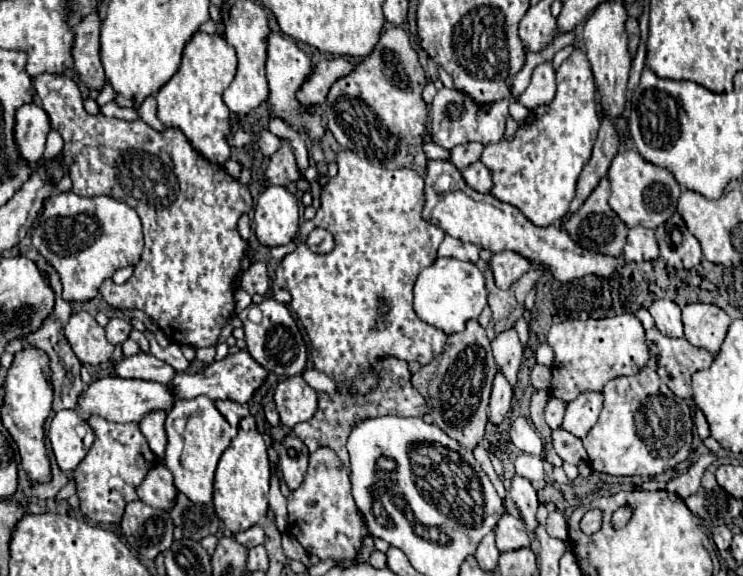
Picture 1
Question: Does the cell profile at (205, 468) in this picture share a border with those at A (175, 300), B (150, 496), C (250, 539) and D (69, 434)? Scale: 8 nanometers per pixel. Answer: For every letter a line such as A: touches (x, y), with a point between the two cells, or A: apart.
A: apart
B: touches (172, 476)
C: apart
D: apart

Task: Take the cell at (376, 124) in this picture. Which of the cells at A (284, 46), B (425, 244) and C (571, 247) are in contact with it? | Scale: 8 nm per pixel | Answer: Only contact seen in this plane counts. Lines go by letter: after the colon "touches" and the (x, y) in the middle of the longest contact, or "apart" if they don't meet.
A: touches (322, 118)
B: touches (382, 165)
C: touches (426, 169)

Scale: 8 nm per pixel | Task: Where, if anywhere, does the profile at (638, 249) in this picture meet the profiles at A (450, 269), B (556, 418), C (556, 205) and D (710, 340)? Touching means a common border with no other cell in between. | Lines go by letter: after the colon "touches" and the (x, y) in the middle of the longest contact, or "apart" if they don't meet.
A: apart
B: apart
C: apart
D: apart

